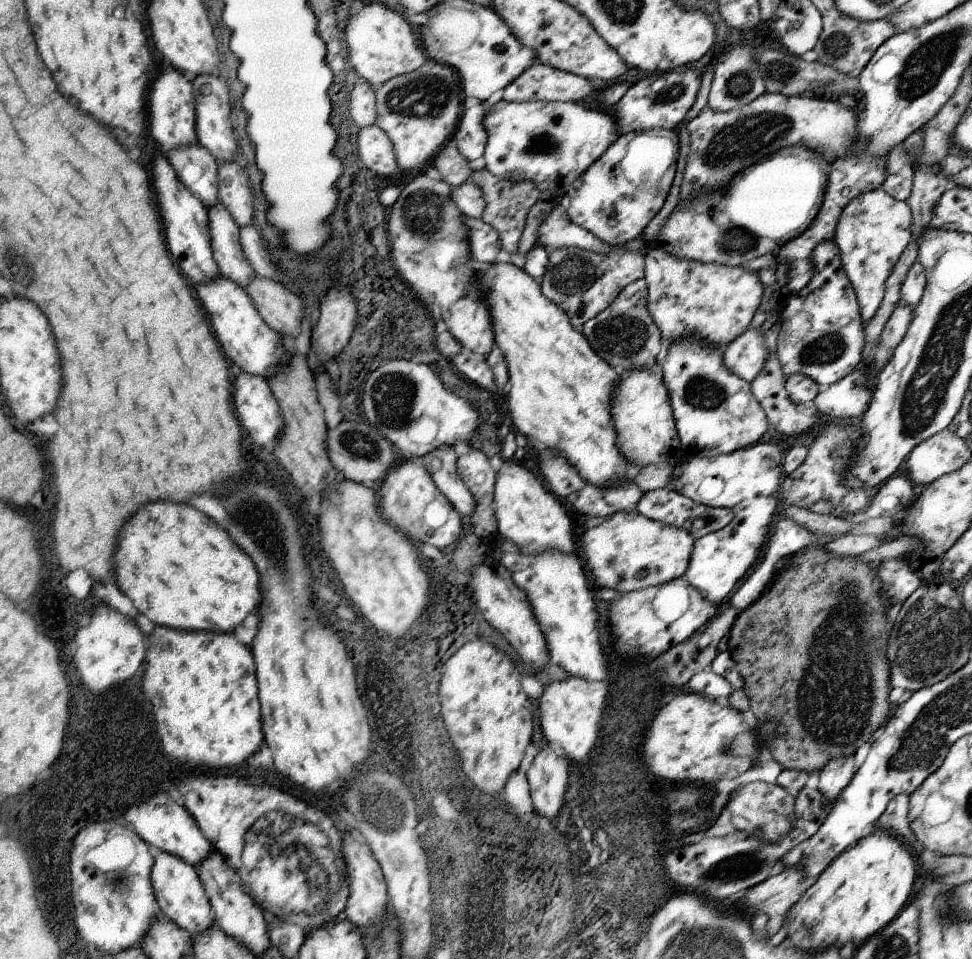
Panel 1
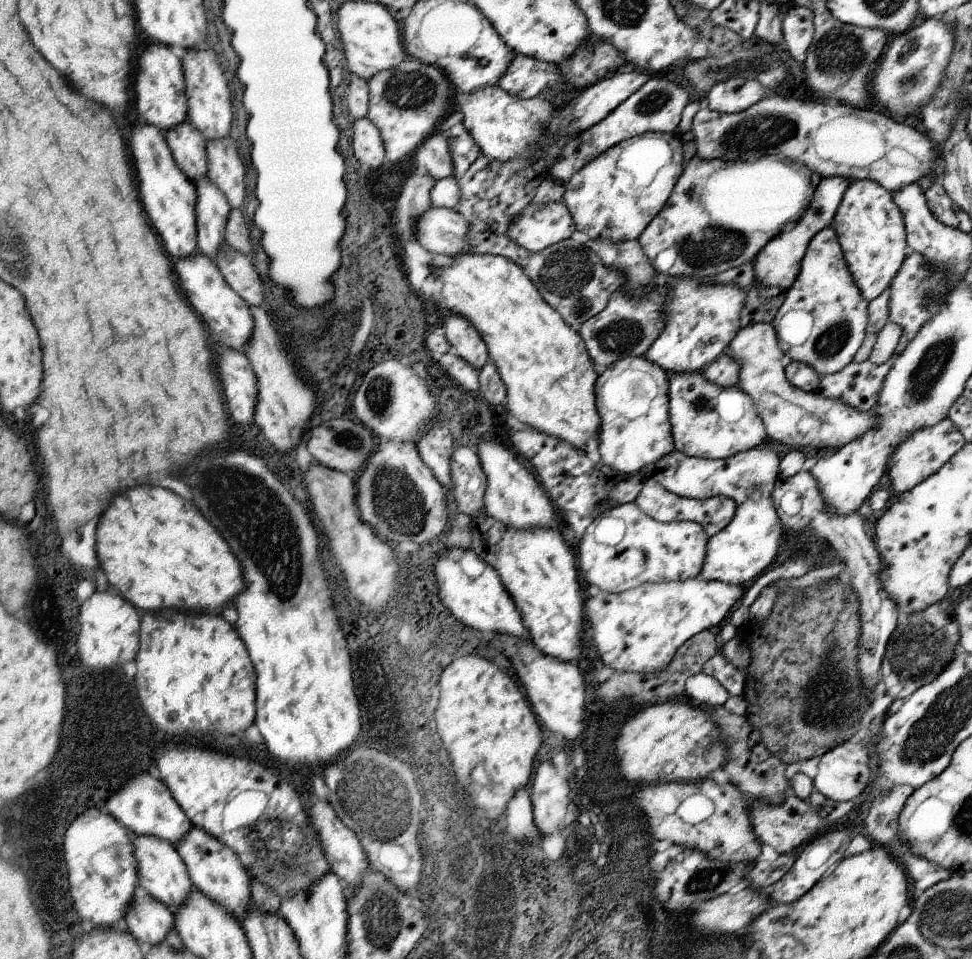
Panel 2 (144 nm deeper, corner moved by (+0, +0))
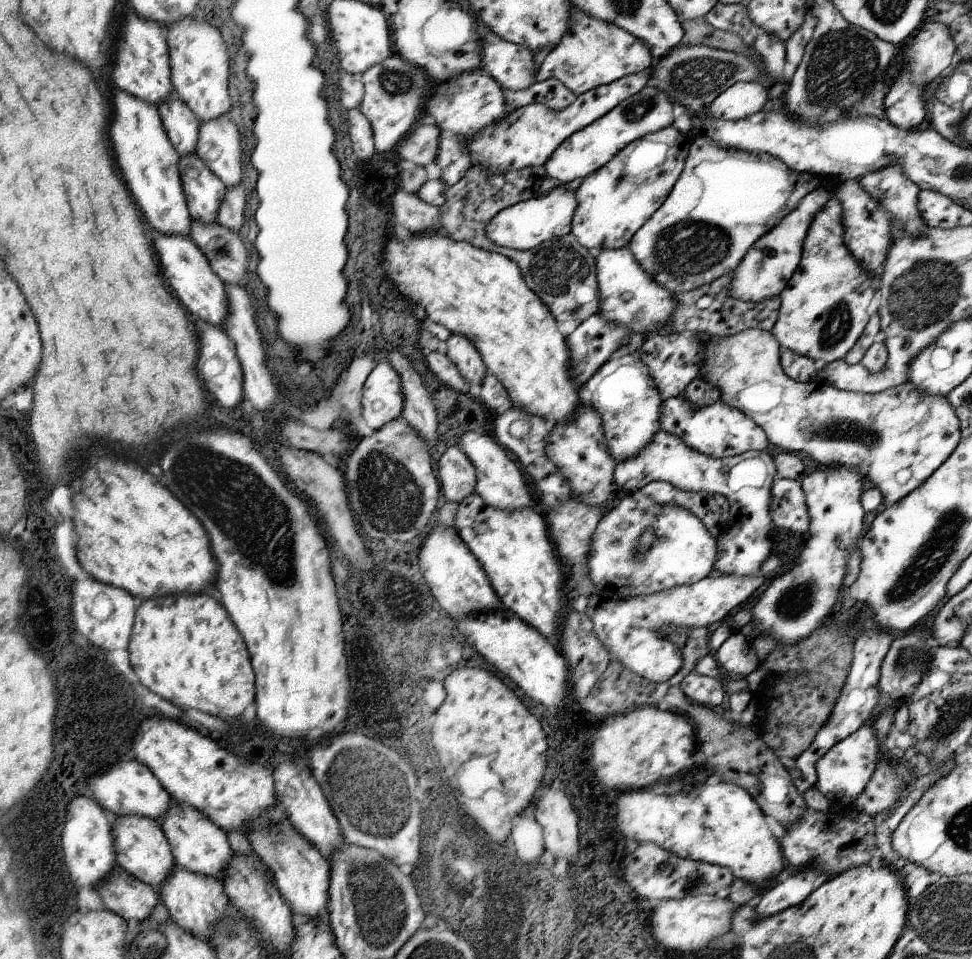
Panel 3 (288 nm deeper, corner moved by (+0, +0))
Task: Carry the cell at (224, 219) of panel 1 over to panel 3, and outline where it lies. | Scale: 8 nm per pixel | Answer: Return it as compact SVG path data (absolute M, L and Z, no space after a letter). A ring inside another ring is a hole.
M195 152L189 156L179 156L179 174L185 188L191 222L213 224L227 190L223 180L213 174Z

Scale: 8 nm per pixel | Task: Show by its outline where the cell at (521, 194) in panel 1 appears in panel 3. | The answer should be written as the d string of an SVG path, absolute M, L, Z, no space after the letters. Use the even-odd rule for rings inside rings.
M471 166L467 170L467 174L463 174L463 178L455 186L447 188L445 202L437 208L439 226L451 240L469 242L471 246L511 258L521 268L529 290L533 290L533 294L539 296L543 300L543 304L549 308L549 312L553 314L553 318L559 326L559 332L569 336L579 324L583 324L585 320L589 320L591 316L595 316L599 312L599 288L593 280L591 254L587 254L585 246L573 244L573 234L567 234L557 240L547 240L547 242L523 252L523 250L499 248L485 236L485 226L495 212L501 212L523 200L541 196L543 194L541 182L545 178L547 178L545 166L525 168L519 172L507 172L505 176L485 174L483 168ZM583 254L585 254L585 260L583 260Z

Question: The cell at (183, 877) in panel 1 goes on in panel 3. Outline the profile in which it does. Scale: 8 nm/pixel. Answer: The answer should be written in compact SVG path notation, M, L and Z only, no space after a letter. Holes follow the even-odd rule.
M117 816L113 822L113 848L117 856L117 866L127 870L137 880L149 884L157 894L161 894L163 882L175 868L175 856L169 840L161 826L147 816Z

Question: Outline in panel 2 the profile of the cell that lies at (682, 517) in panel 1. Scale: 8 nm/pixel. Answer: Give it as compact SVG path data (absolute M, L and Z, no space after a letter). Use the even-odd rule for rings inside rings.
M647 482L643 486L643 490L637 494L637 498L633 500L645 514L649 514L653 520L667 524L667 522L697 522L701 524L701 528L707 532L707 536L715 536L717 532L721 532L733 518L735 514L735 502L725 498L725 496L715 496L709 500L691 500L691 498L681 498L677 494L667 492L663 486L659 484L651 484Z

